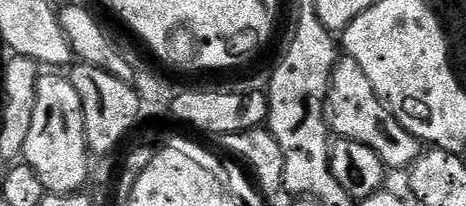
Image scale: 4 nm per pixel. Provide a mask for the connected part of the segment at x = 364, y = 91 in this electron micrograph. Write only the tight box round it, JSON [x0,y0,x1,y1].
[326,56,424,172]

